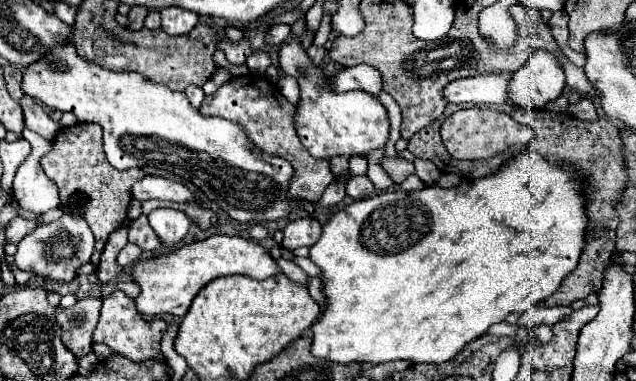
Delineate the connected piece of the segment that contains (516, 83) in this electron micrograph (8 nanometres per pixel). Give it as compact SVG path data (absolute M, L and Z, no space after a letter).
M551 51L533 53L533 57L513 73L509 99L513 105L541 109L547 101L557 99L565 89L565 69Z

